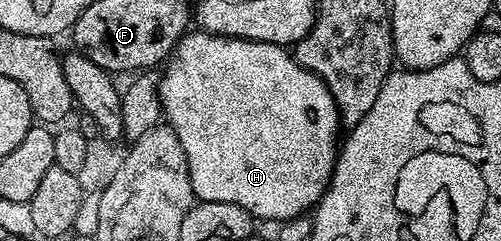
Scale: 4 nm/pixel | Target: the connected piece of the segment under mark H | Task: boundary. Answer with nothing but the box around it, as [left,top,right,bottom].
[160,33,342,224]

